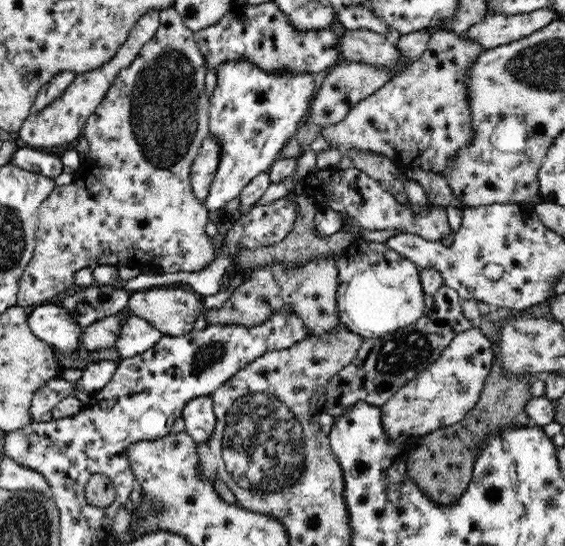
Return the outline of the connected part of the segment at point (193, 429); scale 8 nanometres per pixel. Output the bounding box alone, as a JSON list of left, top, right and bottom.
[182,396,216,444]

